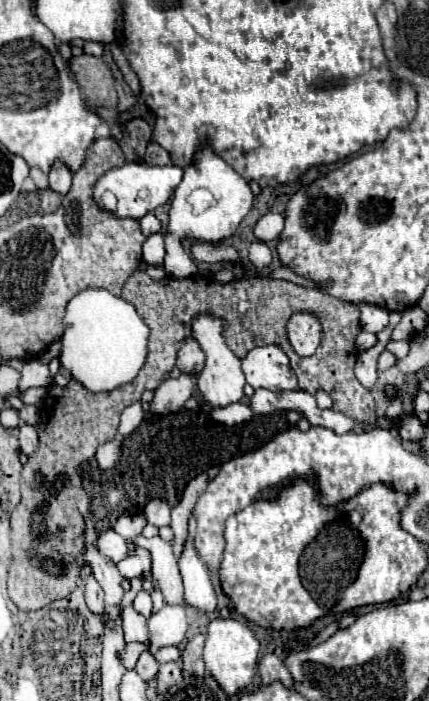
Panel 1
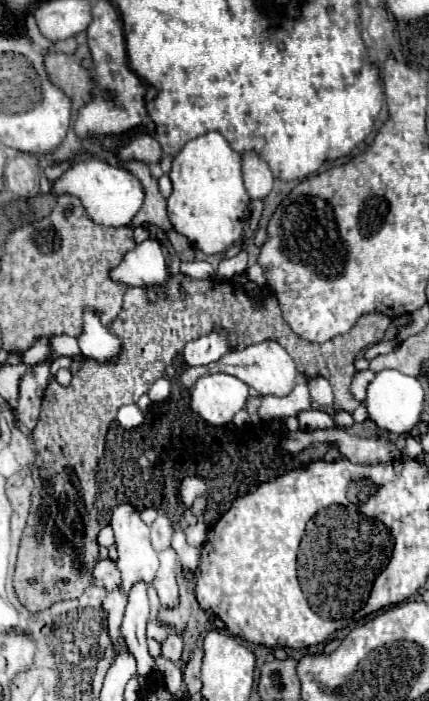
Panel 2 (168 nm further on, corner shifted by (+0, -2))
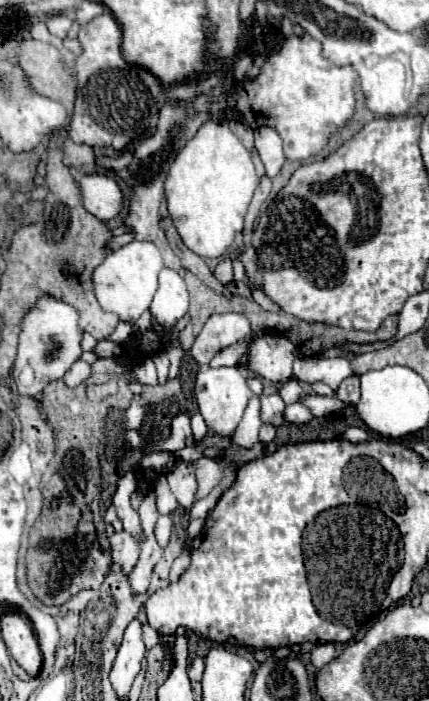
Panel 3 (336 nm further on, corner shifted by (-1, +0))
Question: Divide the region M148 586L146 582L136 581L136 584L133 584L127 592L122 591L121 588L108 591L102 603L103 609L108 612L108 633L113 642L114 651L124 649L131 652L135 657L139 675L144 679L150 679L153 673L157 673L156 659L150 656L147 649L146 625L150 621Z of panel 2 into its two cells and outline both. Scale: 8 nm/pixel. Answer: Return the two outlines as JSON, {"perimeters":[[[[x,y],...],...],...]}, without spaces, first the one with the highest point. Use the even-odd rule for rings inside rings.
{"perimeters":[[[[136,581],[127,591],[128,600],[121,624],[126,650],[135,657],[139,675],[144,679],[150,679],[153,673],[157,673],[156,659],[150,656],[147,649],[146,625],[150,621],[148,586],[146,582]]],[[[122,589],[108,591],[102,603],[103,609],[108,612],[108,633],[113,642],[114,651],[126,650],[126,643],[121,632],[124,607],[127,605],[128,595]]]]}

